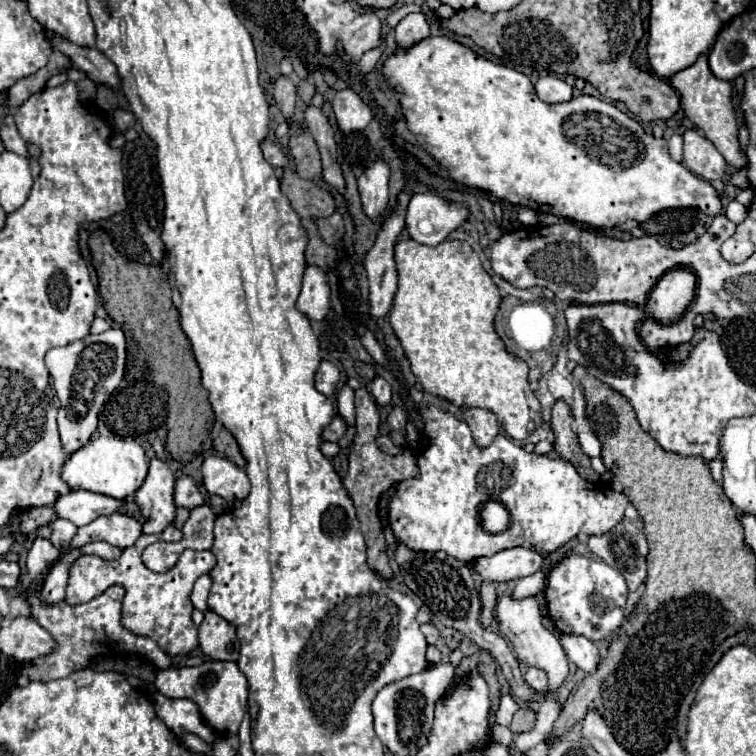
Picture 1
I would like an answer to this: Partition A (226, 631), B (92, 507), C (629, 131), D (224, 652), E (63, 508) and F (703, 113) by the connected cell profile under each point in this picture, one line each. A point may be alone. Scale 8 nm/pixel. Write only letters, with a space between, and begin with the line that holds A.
A D
B E
C
F

